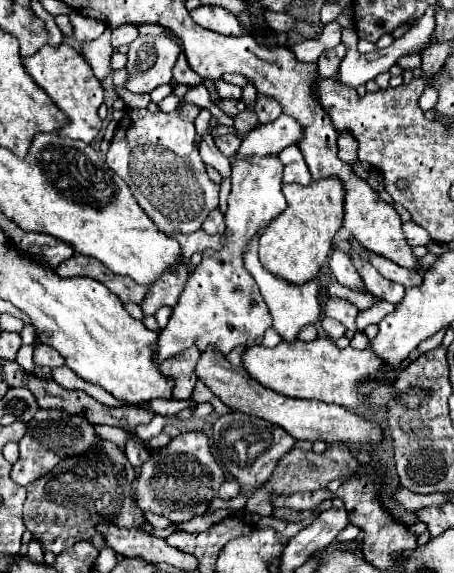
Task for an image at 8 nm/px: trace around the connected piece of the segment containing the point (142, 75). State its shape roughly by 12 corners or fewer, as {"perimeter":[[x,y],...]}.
{"perimeter":[[140,35],[128,49],[130,93],[170,83],[180,47]]}

